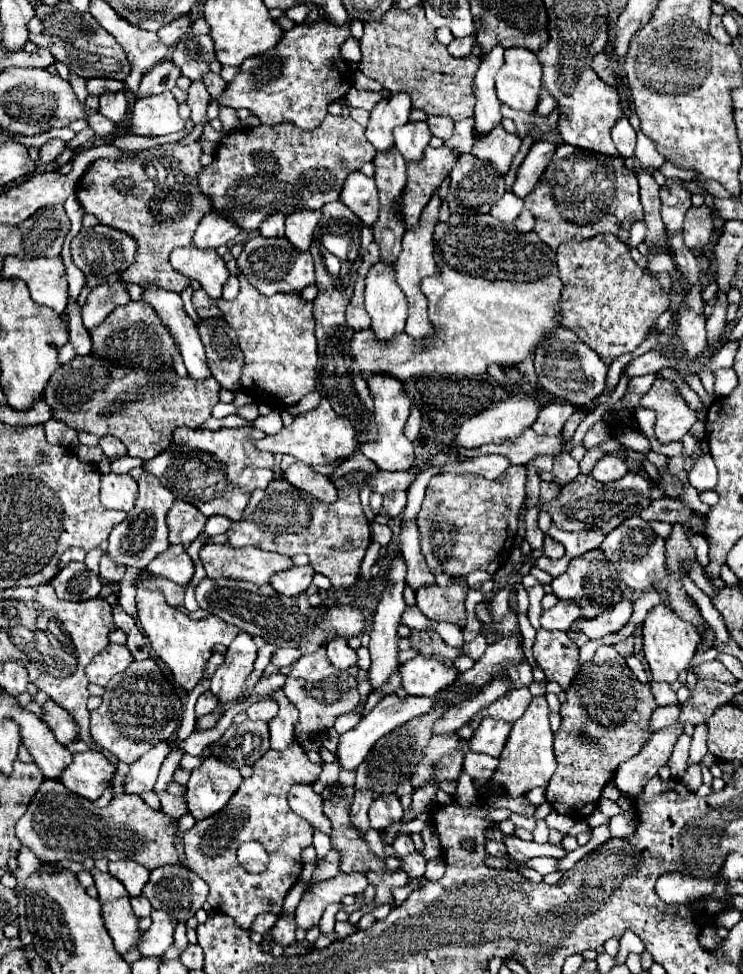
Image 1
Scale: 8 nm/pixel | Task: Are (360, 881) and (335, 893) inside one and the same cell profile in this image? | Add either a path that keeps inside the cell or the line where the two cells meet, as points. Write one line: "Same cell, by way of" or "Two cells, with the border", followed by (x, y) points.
Same cell, by way of (347, 888)

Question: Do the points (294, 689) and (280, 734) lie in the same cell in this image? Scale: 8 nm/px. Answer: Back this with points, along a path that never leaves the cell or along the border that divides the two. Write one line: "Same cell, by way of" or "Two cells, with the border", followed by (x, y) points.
Two cells, with the border (282, 689), (288, 701), (291, 701), (299, 711), (298, 720), (294, 725), (296, 732)

